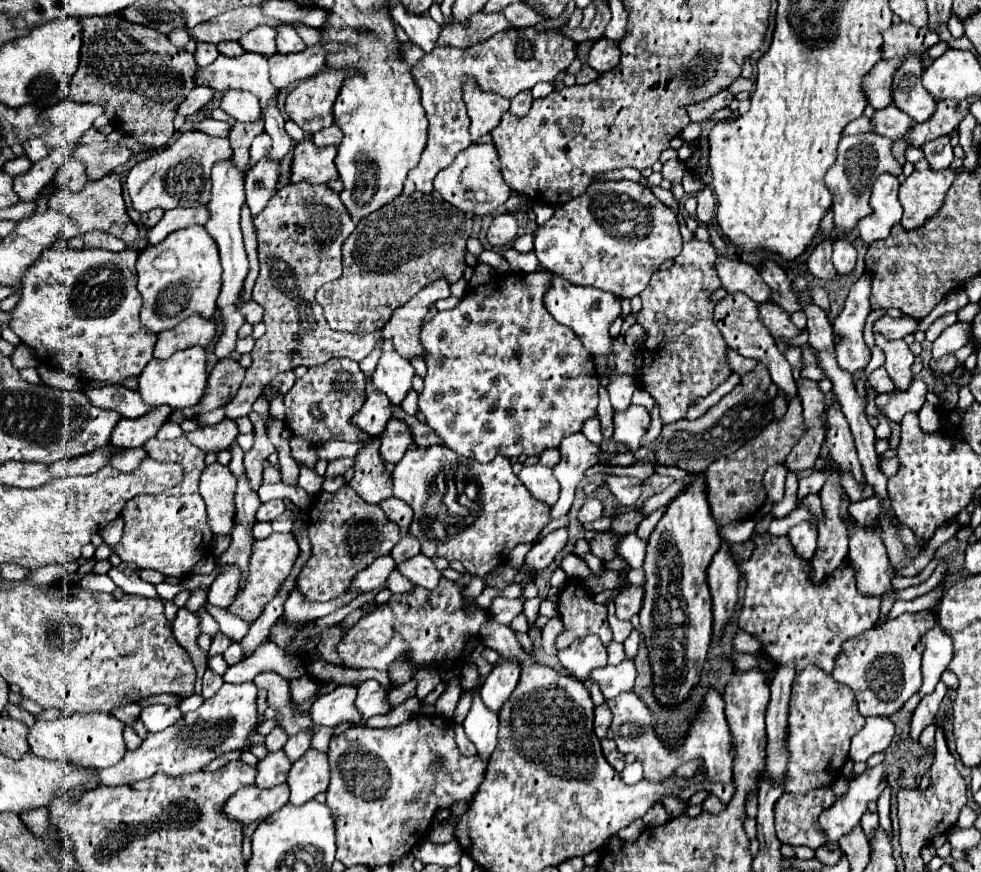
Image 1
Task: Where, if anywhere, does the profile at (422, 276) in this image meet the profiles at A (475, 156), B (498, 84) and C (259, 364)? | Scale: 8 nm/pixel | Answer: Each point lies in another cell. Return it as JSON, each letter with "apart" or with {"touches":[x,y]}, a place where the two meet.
{"A":{"touches":[449,202]},"B":{"touches":[424,192]},"C":{"touches":[332,281]}}

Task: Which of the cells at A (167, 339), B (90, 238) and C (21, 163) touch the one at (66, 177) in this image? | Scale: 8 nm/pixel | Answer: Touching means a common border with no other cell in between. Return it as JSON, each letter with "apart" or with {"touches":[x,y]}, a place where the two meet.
{"A":"apart","B":"apart","C":"apart"}

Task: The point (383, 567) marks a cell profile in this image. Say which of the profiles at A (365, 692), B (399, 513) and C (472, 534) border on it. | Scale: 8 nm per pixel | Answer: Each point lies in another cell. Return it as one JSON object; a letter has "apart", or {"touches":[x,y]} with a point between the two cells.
{"A":"apart","B":"apart","C":"apart"}

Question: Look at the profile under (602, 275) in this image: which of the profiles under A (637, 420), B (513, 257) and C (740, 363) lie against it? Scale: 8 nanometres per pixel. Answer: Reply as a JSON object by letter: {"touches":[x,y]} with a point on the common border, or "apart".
{"A":"apart","B":{"touches":[536,258]},"C":"apart"}

